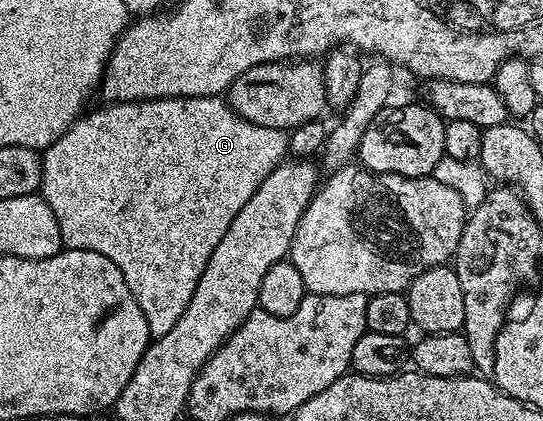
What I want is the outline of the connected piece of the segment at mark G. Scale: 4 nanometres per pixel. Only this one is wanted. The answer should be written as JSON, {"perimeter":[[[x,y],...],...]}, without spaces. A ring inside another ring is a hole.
{"perimeter":[[[221,96],[165,97],[164,99],[148,99],[147,101],[119,101],[117,103],[106,103],[101,107],[103,109],[98,109],[95,113],[87,112],[79,117],[71,129],[64,131],[64,135],[60,135],[60,139],[56,139],[56,143],[49,145],[42,153],[42,188],[40,196],[46,200],[48,207],[52,209],[52,215],[56,217],[56,223],[60,225],[60,235],[62,236],[62,244],[65,248],[96,251],[100,255],[112,259],[112,263],[116,263],[116,267],[120,267],[120,275],[124,275],[124,283],[128,283],[128,291],[132,291],[136,303],[140,303],[140,311],[144,311],[144,319],[150,328],[151,338],[157,339],[168,335],[168,331],[172,331],[172,327],[176,327],[180,315],[184,315],[184,311],[192,299],[192,291],[196,291],[196,283],[200,283],[200,275],[204,275],[204,267],[208,267],[208,259],[212,259],[212,251],[216,251],[216,243],[220,243],[220,239],[224,239],[224,231],[228,231],[228,227],[232,227],[232,219],[236,219],[236,215],[240,215],[240,207],[244,207],[244,203],[248,203],[248,199],[252,199],[252,195],[256,195],[256,187],[260,187],[260,183],[264,183],[264,179],[268,179],[268,175],[272,175],[274,168],[282,164],[288,153],[287,134],[283,130],[273,129],[272,127],[260,127],[256,123],[248,123],[248,119],[237,117],[233,109],[230,108],[229,104]]]}

